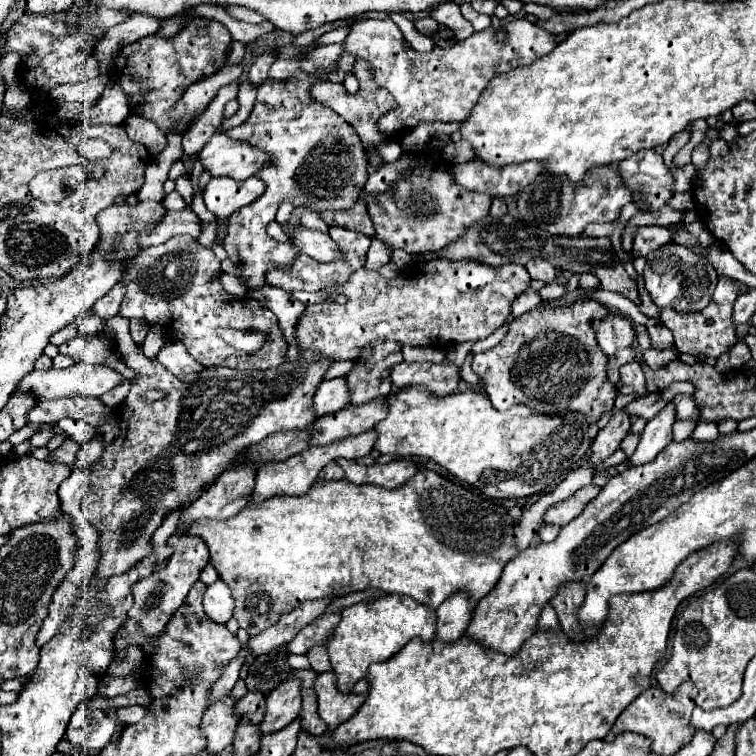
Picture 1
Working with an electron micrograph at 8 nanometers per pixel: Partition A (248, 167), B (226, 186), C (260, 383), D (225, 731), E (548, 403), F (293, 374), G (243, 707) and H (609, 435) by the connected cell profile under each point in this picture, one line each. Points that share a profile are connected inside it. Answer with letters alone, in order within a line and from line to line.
A
B
C F
D
E
G
H

